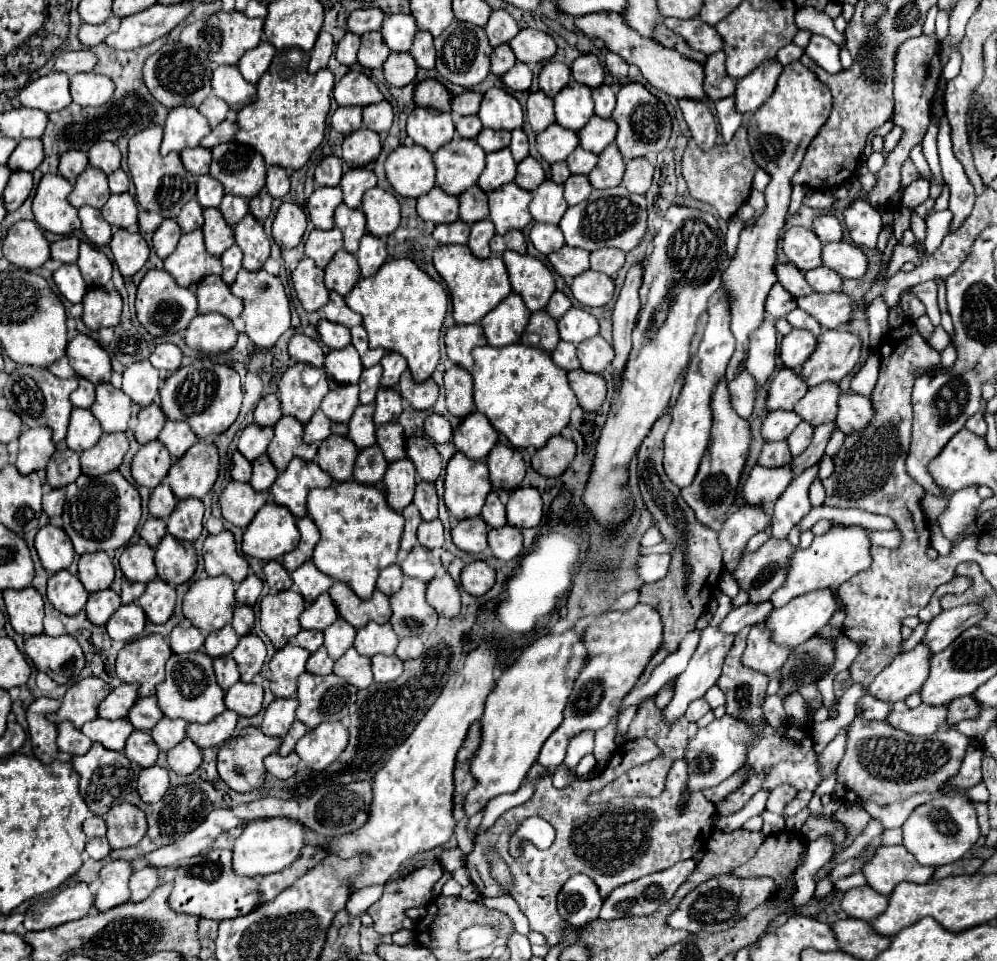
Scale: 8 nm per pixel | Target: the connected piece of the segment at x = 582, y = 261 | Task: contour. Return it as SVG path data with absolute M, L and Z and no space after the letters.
M565 245L559 251L549 255L549 263L561 277L573 279L589 269L589 253L583 249L573 249Z

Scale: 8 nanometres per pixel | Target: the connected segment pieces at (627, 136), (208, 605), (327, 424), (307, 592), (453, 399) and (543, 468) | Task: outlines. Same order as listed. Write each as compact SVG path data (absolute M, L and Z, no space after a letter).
M627 83L619 89L617 105L613 109L611 119L619 125L619 133L617 133L615 143L625 159L645 157L649 153L659 153L667 147L667 141L671 137L671 119L665 111L665 105L639 83Z
M225 575L193 581L183 599L183 615L205 633L231 623L235 607L235 583Z
M319 409L311 421L305 425L305 435L303 441L305 443L321 443L325 437L331 435L331 421L325 417L325 413Z
M307 561L299 569L295 569L291 573L291 579L293 579L297 591L303 595L305 603L313 603L321 593L325 593L333 585L333 579L327 577L325 573L321 573L313 565L313 561Z
M457 365L449 367L445 371L445 395L449 413L455 417L467 417L473 409L471 373Z
M555 435L539 449L531 461L533 469L545 477L559 477L575 457L575 443L561 435Z

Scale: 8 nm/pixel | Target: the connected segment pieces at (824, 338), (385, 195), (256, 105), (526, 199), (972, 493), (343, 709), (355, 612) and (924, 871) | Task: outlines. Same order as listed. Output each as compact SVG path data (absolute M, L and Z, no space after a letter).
M845 329L823 331L817 337L817 347L801 365L799 377L807 387L825 381L839 383L849 371L855 369L861 355L861 341Z
M379 187L369 189L369 193L365 193L363 197L361 211L367 217L367 231L375 237L385 239L399 227L401 221L399 201L389 191L383 191Z
M301 49L279 51L269 71L257 83L257 99L237 113L239 131L235 139L261 153L267 165L301 169L325 137L335 79L329 69L321 69L315 75L307 73L307 63L309 55Z
M507 183L489 193L489 209L491 221L499 235L505 235L511 229L523 229L531 223L529 213L531 193L521 189L515 183Z
M977 485L965 487L949 495L949 509L937 517L937 523L949 541L953 541L961 531L965 531L975 521L979 503L981 497L977 493Z
M301 673L297 689L297 719L309 729L325 721L341 721L349 715L349 707L355 703L357 687L349 685L337 675L311 675Z
M335 583L329 589L329 595L333 597L341 617L345 621L349 621L355 629L365 627L369 621L387 623L391 617L389 597L385 593L381 593L379 589L375 589L375 593L369 601L363 601L345 583Z
M879 845L873 857L861 867L865 881L881 895L889 895L901 881L927 883L935 867L919 865L903 845Z

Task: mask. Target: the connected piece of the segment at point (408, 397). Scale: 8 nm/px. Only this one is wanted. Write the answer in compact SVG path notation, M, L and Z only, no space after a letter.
M407 369L399 381L399 393L413 409L425 411L435 405L437 395L439 395L439 387L433 379L427 379L423 383L415 383L411 377L411 371Z

